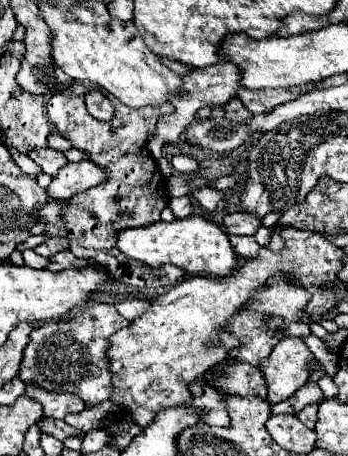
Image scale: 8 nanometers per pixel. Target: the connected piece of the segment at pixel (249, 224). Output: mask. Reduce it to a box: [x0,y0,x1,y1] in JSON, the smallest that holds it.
[224,213,262,235]

